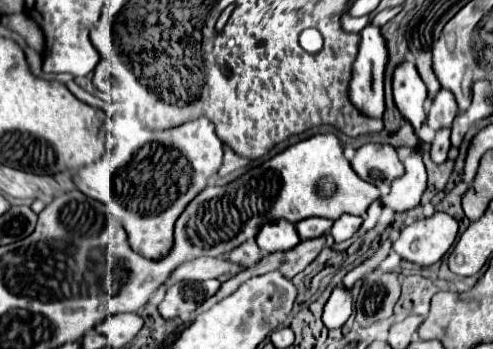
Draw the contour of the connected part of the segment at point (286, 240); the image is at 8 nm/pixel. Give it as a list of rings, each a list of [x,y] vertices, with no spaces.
[[[285,220],[265,224],[259,230],[255,240],[263,252],[283,252],[283,250],[291,250],[293,246],[299,244],[299,236],[297,236],[295,226]]]

